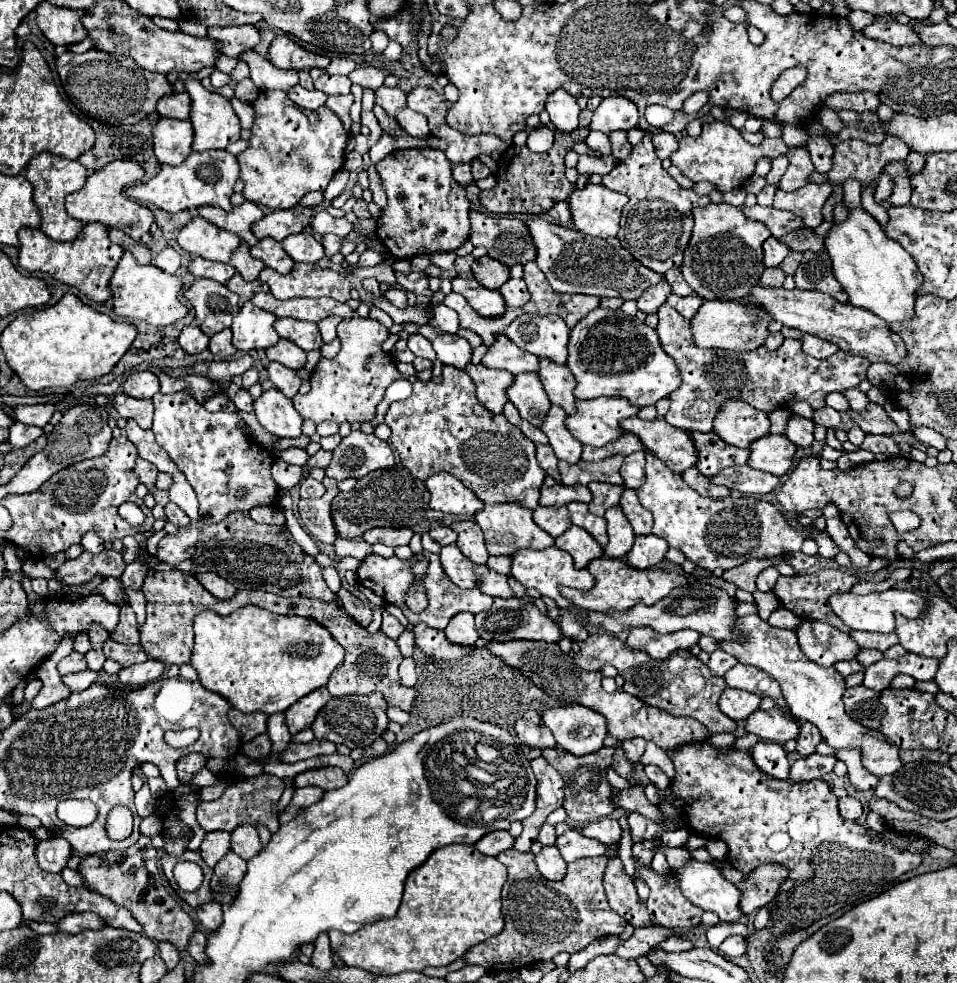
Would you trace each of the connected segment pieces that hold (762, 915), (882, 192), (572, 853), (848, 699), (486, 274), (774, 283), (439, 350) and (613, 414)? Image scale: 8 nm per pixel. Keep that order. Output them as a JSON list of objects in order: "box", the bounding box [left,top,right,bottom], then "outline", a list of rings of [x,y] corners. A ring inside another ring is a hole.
[{"box":[754,906,770,932],"outline":[[[765,906],[758,911],[754,921],[755,932],[759,932],[769,925],[770,910],[770,906]]]},{"box":[874,171,894,201],"outline":[[[882,171],[880,179],[878,179],[878,187],[876,187],[876,195],[874,195],[874,199],[880,201],[880,199],[884,199],[884,197],[890,197],[892,189],[894,189],[894,177],[888,175],[886,171]]]},{"box":[556,829,606,863],"outline":[[[568,829],[564,835],[560,835],[556,841],[556,847],[560,849],[566,863],[572,863],[572,861],[586,857],[586,855],[592,857],[592,855],[604,855],[606,853],[606,845],[600,845],[598,841],[584,837],[576,829]]]},{"box":[844,685,884,729],"outline":[[[864,685],[846,689],[844,705],[846,705],[846,713],[854,721],[862,723],[868,729],[880,729],[882,717],[884,717],[884,705],[880,703],[876,691]]]},{"box":[472,255,510,289],"outline":[[[488,255],[474,261],[472,271],[474,271],[474,277],[488,289],[500,289],[510,279],[510,269]]]},{"box":[760,267,784,287],"outline":[[[774,267],[774,269],[764,269],[764,275],[760,277],[760,283],[762,283],[764,287],[782,287],[782,283],[784,283],[784,273],[782,273],[778,267]]]},{"box":[420,325,472,369],"outline":[[[430,325],[420,327],[420,333],[432,341],[434,351],[438,355],[438,359],[444,365],[452,365],[458,369],[464,369],[466,365],[470,365],[472,359],[472,347],[466,339],[458,337],[458,335],[450,335],[450,333],[432,333]]]},{"box":[568,397,638,445],"outline":[[[600,397],[578,401],[576,415],[568,415],[568,431],[584,445],[606,445],[624,435],[620,421],[636,417],[638,407],[624,401],[624,397]]]}]

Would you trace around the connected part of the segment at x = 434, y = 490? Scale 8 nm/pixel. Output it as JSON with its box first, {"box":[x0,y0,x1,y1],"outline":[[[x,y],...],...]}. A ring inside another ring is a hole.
{"box":[426,471,484,515],"outline":[[[440,471],[426,479],[426,487],[430,491],[430,507],[444,513],[456,515],[474,515],[484,509],[484,501],[476,497],[460,479],[454,475]]]}

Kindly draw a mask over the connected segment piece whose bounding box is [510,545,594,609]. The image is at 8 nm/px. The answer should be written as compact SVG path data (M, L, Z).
M554 545L546 547L546 549L518 549L516 553L510 555L510 561L512 561L510 577L520 581L528 589L530 587L538 589L542 595L554 599L558 603L558 607L564 607L564 609L570 607L570 601L566 601L560 595L560 591L558 591L560 585L574 587L574 589L580 589L580 591L588 591L594 585L594 577L588 573L588 569L576 569L570 553L564 553L562 549L556 549Z

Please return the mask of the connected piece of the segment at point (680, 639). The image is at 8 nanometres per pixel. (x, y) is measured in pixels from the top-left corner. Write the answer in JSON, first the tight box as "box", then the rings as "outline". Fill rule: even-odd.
{"box":[626,627,700,659],"outline":[[[632,627],[626,637],[626,645],[632,649],[646,651],[654,659],[666,659],[678,649],[690,649],[700,639],[696,631],[676,631],[662,635],[650,627]]]}

